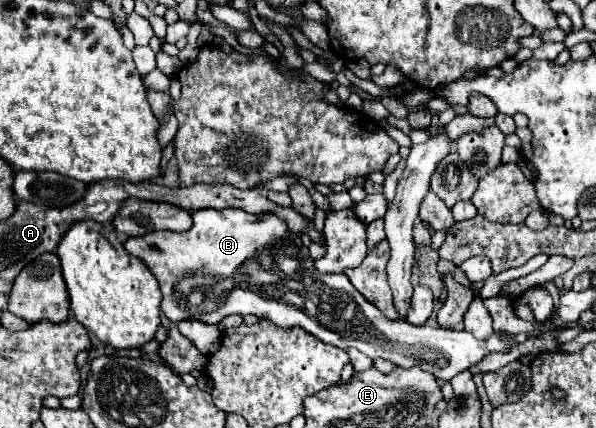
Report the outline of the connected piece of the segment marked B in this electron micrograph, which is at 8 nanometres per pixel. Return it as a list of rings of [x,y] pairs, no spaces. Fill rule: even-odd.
[[[200,209],[194,211],[194,223],[184,233],[172,231],[154,231],[144,237],[130,237],[124,243],[126,251],[142,259],[152,275],[158,279],[162,289],[162,313],[172,321],[202,321],[208,325],[220,323],[226,315],[256,315],[258,319],[268,319],[282,329],[300,327],[316,339],[336,345],[340,349],[354,347],[370,359],[382,357],[392,361],[398,367],[420,367],[424,371],[434,373],[442,381],[454,379],[460,371],[478,365],[488,353],[508,353],[514,345],[524,343],[528,339],[526,333],[508,335],[494,331],[488,339],[474,339],[468,331],[454,331],[444,327],[428,327],[428,325],[412,325],[408,321],[390,321],[386,319],[372,303],[368,303],[350,279],[344,273],[320,273],[314,267],[314,259],[308,253],[308,247],[302,245],[298,233],[292,233],[284,219],[274,213],[252,215],[240,209]],[[290,245],[290,273],[280,269],[282,255]]]

